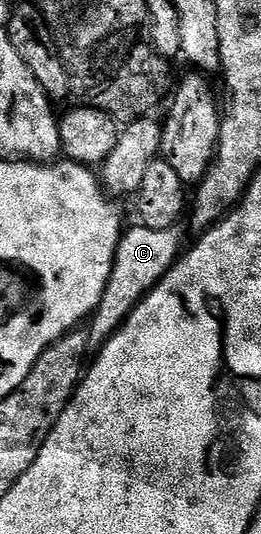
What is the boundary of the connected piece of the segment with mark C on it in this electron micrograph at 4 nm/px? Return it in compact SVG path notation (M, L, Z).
M142 226L128 227L119 240L119 245L115 251L115 261L113 270L109 274L109 282L105 286L105 294L101 294L101 302L89 317L89 335L92 345L102 346L114 334L115 331L129 318L129 314L151 293L154 288L161 283L163 275L175 265L175 261L181 255L183 244L182 227L176 226L169 230L149 230Z

